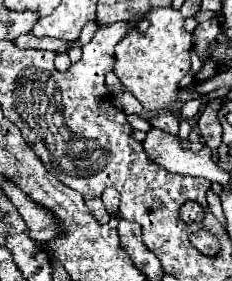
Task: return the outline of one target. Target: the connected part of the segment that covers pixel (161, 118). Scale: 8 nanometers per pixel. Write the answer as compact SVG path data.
M158 113L156 117L150 117L150 125L164 129L166 133L178 135L178 117L174 113L162 113L162 115Z

